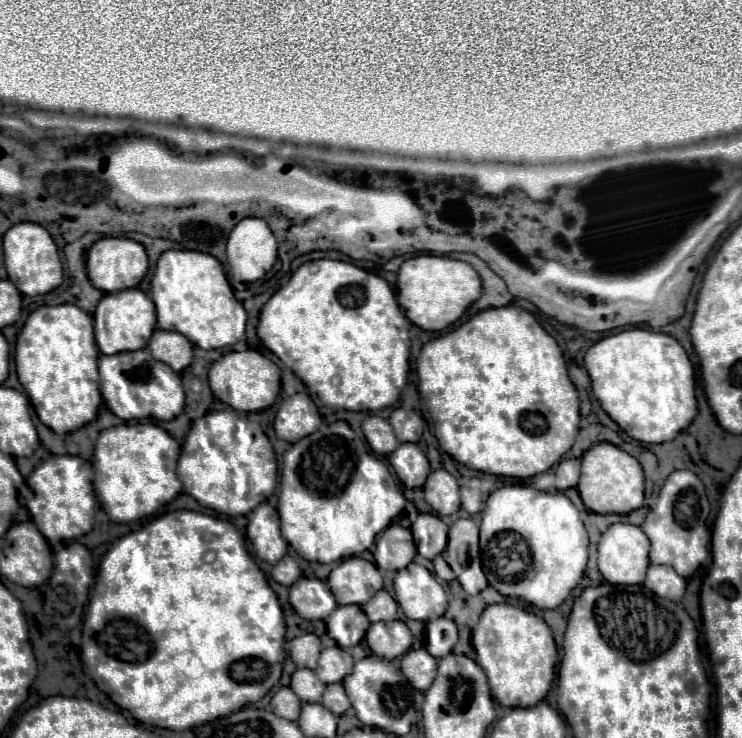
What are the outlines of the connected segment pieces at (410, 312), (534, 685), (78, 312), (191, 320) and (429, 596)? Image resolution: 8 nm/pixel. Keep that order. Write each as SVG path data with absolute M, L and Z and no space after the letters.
M418 255L406 259L398 271L398 303L406 317L424 331L442 331L462 317L462 313L474 303L482 293L478 273L464 261L438 257L438 255Z
M510 603L488 605L472 631L478 665L486 671L492 697L504 707L532 707L550 691L558 649L552 629L546 621L530 611Z
M64 303L64 305L42 305L36 311L32 311L16 339L16 353L14 353L14 361L16 361L16 371L18 371L18 379L24 385L40 421L44 425L48 425L54 433L70 433L76 431L78 427L90 423L96 413L98 407L102 403L102 395L98 389L98 349L94 343L94 319L90 313L82 311L80 307L72 305L72 303Z
M170 249L158 257L150 283L150 297L156 305L158 327L178 331L202 349L220 349L242 339L246 329L246 309L234 297L220 261L200 251Z
M410 563L402 571L396 573L394 593L400 609L408 619L430 621L444 615L448 599L442 585L434 579L434 575L418 565Z

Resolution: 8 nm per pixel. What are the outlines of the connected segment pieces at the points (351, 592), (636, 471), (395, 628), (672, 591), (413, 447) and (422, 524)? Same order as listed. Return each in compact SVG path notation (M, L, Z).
M348 557L330 573L326 583L338 605L364 605L376 591L382 589L382 575L370 561Z
M598 443L582 455L578 491L586 509L594 513L624 515L644 503L644 473L640 463L630 453L612 443Z
M402 621L372 623L366 633L366 643L374 655L382 659L396 659L410 649L412 633L408 641L408 627Z
M650 565L644 585L650 587L650 591L654 591L656 595L662 595L664 599L680 601L686 589L686 579L682 579L672 567Z
M400 443L400 447L390 453L390 465L394 467L398 479L406 487L422 487L428 473L430 473L430 463L422 449L416 443Z
M420 513L412 523L412 535L418 547L418 553L426 559L434 559L446 549L448 525L432 513Z

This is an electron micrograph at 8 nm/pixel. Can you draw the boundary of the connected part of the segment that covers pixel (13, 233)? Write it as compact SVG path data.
M38 223L12 225L2 239L2 249L4 249L4 263L6 263L8 279L24 295L30 295L30 297L44 295L62 283L62 261L58 255L58 247L42 225Z

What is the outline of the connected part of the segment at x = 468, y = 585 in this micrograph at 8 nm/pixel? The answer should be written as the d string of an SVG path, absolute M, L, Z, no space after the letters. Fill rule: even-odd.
M478 561L472 563L472 565L468 565L468 567L462 571L462 575L458 577L458 581L462 583L462 587L464 587L464 591L466 591L468 595L476 595L476 593L480 593L482 589L488 587L488 581L486 581L486 577L484 577L482 565L480 565Z

